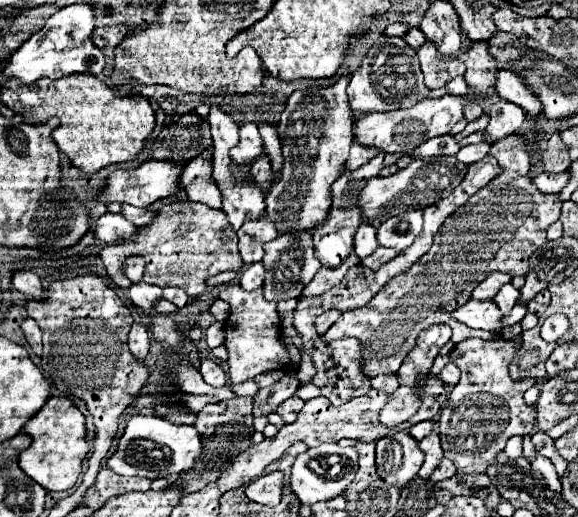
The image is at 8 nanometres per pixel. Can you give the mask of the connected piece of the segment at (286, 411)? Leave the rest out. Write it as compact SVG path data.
M294 395L294 397L286 399L284 403L280 403L280 407L276 409L276 413L278 413L280 417L284 417L284 423L292 423L292 421L286 421L286 417L290 419L290 417L292 417L294 413L298 413L302 407L304 407L304 401Z

